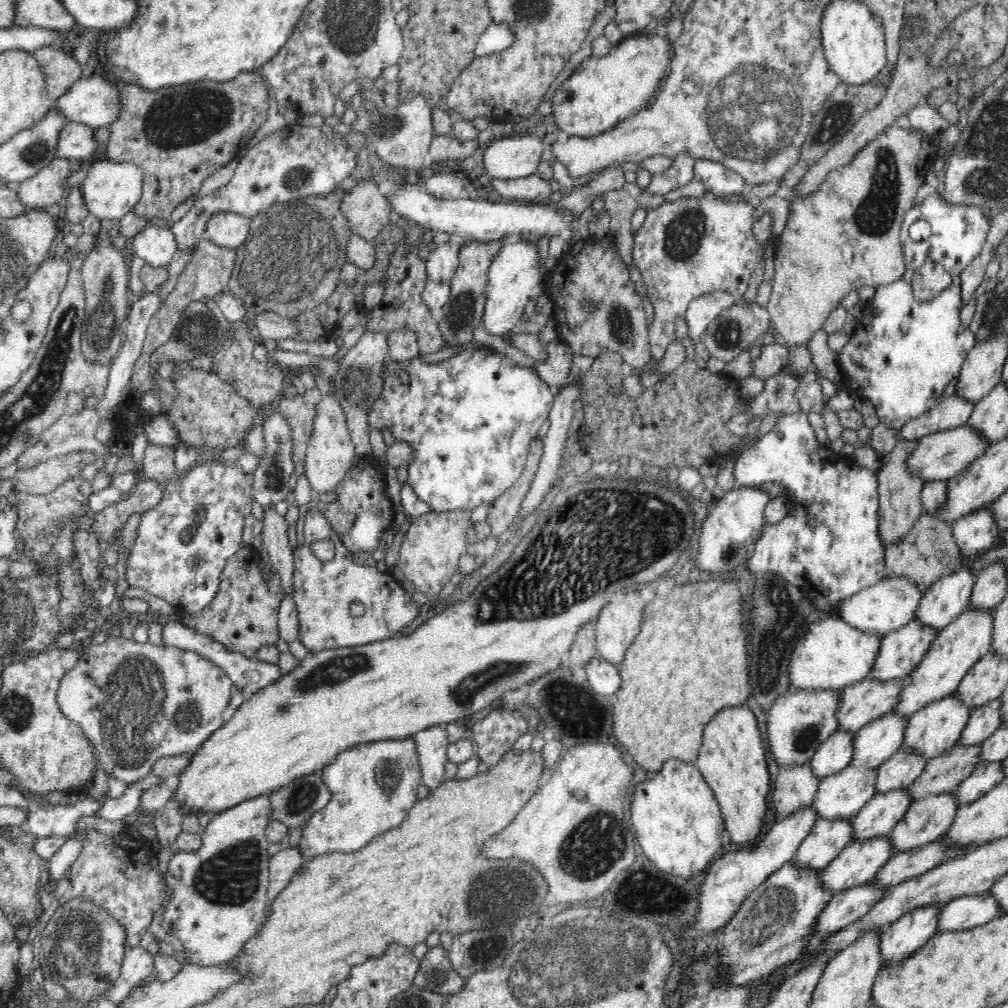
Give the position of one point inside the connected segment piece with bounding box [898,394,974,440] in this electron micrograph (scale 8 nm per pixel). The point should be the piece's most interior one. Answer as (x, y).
(950, 412)

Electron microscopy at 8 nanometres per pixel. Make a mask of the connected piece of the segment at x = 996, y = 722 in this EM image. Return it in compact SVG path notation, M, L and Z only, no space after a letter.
M999 699L971 709L966 726L961 730L957 742L966 746L974 746L984 742L1001 726L1001 702Z

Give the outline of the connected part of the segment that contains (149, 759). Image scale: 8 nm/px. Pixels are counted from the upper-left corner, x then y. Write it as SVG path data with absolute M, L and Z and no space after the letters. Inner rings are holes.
M122 636L105 640L98 646L88 646L79 656L77 665L67 671L60 679L55 705L64 717L73 721L83 730L83 734L95 744L100 754L102 770L124 784L133 784L151 774L152 765L162 757L160 741L168 736L174 738L174 726L184 734L194 734L196 738L186 744L186 752L197 748L224 724L224 710L230 704L233 679L213 660L197 651L184 650L182 647L138 644Z

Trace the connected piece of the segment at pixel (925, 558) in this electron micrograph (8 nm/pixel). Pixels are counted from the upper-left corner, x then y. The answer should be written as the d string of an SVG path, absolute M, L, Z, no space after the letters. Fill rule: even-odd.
M924 511L905 536L885 550L885 569L888 577L905 577L922 590L933 585L941 577L949 576L955 570L962 569L962 555L960 555L960 547L953 539L951 525L932 516L931 512Z

